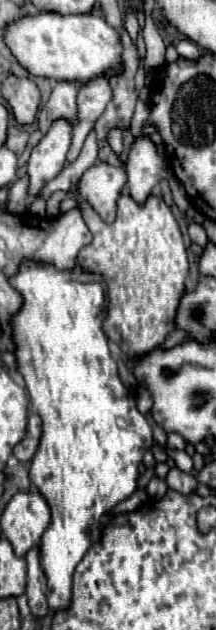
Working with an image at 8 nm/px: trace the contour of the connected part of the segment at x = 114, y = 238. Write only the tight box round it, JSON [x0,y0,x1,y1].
[78,193,188,357]

